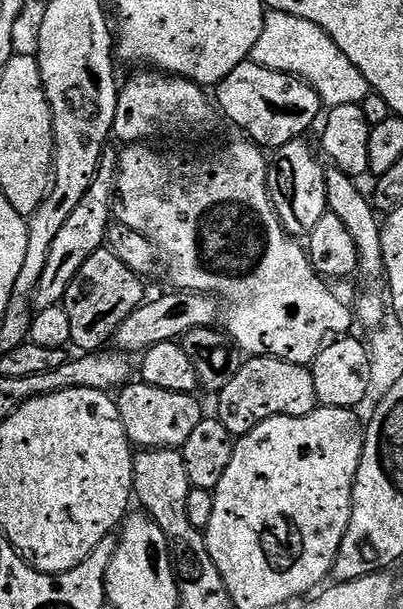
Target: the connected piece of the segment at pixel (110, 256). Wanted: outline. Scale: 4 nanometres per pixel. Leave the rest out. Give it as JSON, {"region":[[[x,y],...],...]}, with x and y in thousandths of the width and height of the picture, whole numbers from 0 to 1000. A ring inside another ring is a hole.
{"region":[[[280,411],[231,414],[151,493],[151,502],[171,521],[174,562],[189,563],[206,580],[263,571],[273,565],[266,562],[305,535],[305,525],[357,501],[355,466],[357,460],[328,447]]]}

